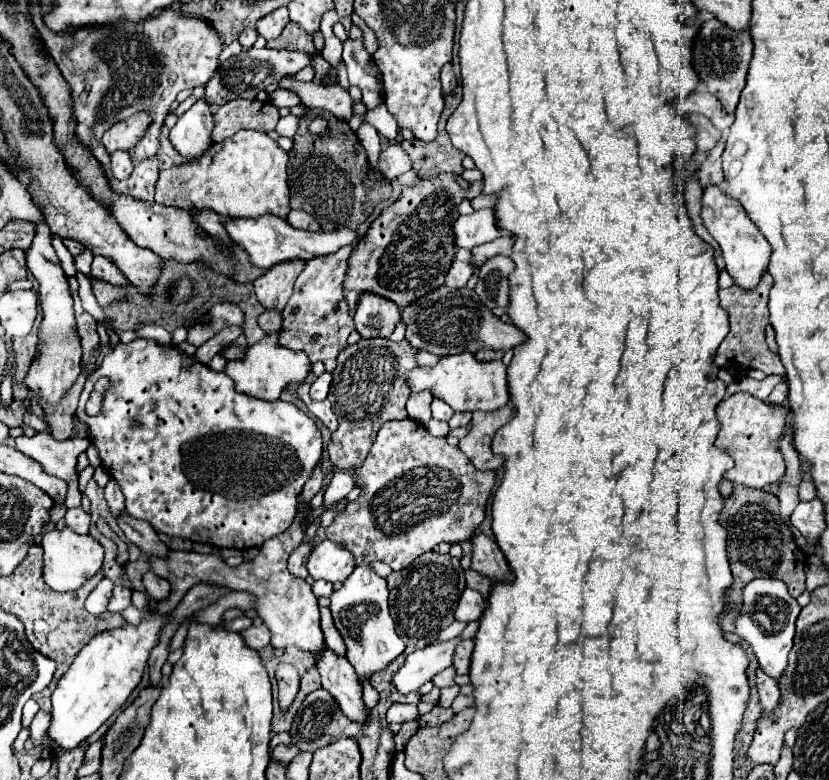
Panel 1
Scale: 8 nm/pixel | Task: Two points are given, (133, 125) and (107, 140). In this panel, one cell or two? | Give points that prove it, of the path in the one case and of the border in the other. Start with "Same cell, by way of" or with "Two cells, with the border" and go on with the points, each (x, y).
Same cell, by way of (123, 135)

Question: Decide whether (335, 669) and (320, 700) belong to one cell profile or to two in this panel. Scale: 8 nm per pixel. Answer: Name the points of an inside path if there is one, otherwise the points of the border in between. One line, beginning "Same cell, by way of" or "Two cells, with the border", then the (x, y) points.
Two cells, with the border (321, 687), (330, 692), (338, 701), (342, 712), (350, 720), (358, 721), (363, 725)

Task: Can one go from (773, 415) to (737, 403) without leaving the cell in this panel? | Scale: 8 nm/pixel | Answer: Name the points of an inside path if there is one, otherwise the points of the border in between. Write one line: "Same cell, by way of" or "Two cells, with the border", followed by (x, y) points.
Same cell, by way of (746, 416)

